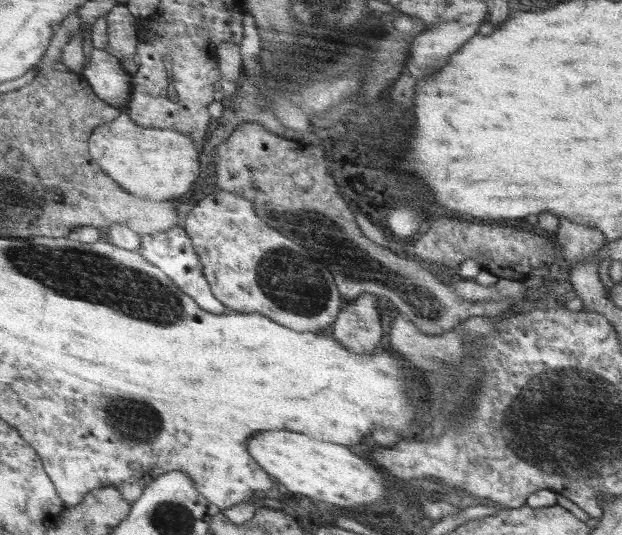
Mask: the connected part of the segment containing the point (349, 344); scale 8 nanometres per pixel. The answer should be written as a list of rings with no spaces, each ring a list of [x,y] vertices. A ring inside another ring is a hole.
[[[366,292],[355,299],[354,304],[343,308],[332,328],[332,337],[337,338],[350,353],[374,355],[383,336],[378,312],[377,295]]]

